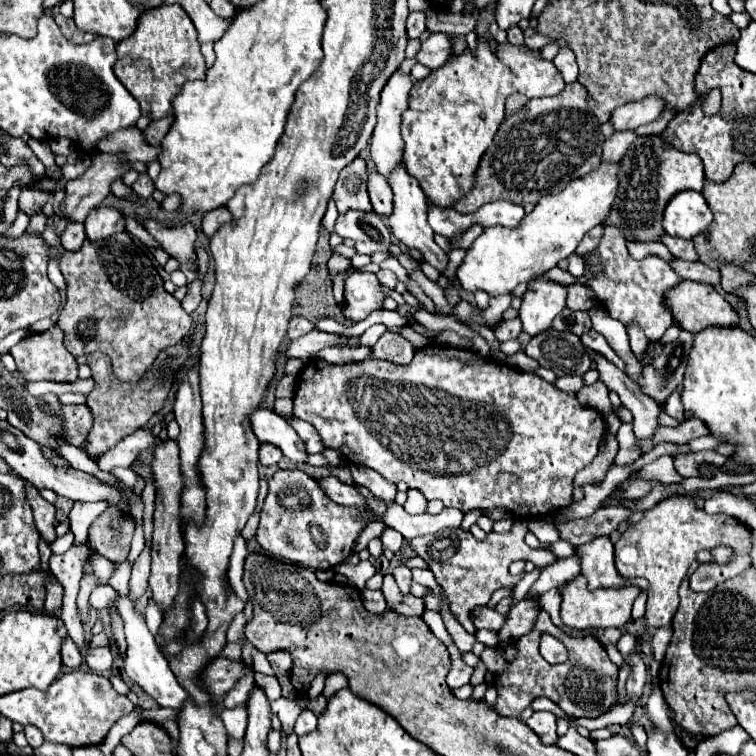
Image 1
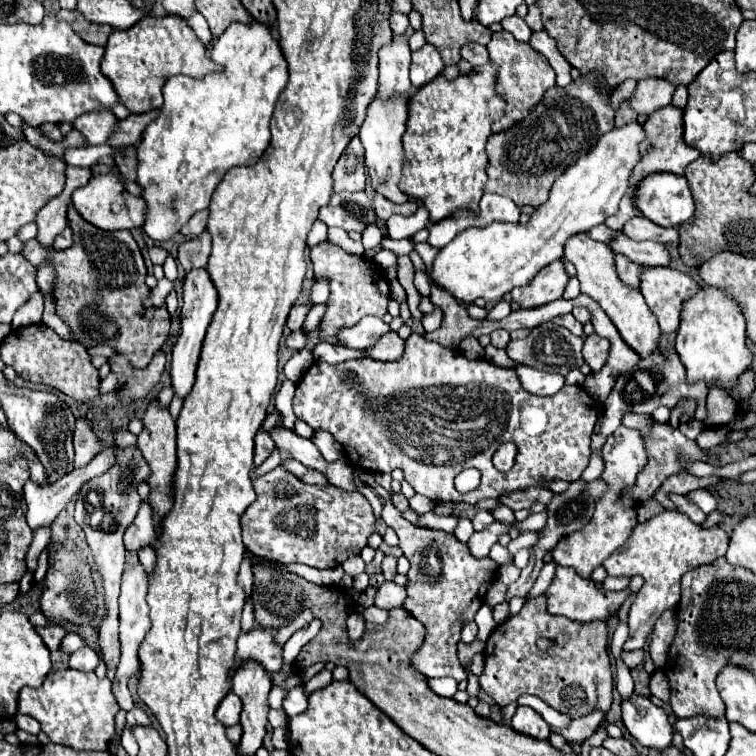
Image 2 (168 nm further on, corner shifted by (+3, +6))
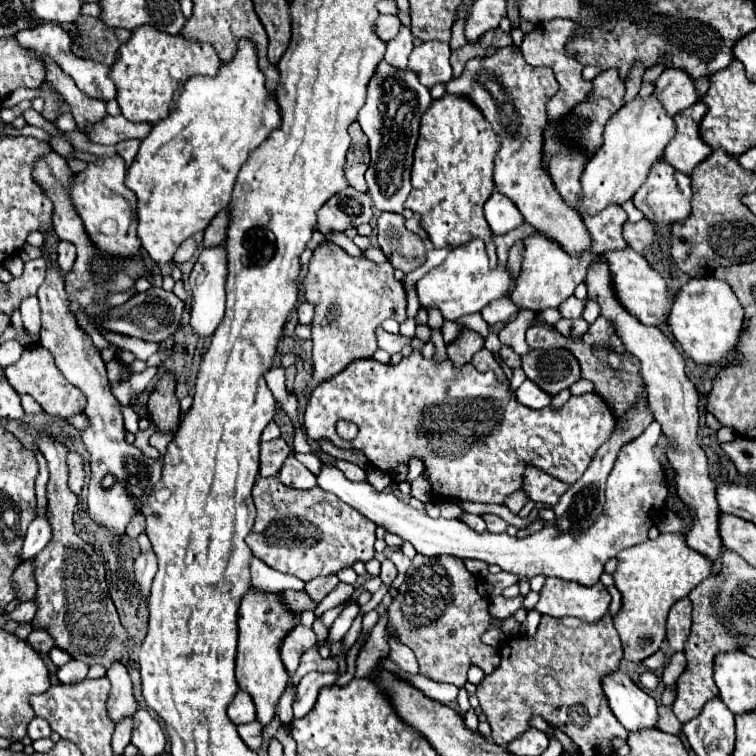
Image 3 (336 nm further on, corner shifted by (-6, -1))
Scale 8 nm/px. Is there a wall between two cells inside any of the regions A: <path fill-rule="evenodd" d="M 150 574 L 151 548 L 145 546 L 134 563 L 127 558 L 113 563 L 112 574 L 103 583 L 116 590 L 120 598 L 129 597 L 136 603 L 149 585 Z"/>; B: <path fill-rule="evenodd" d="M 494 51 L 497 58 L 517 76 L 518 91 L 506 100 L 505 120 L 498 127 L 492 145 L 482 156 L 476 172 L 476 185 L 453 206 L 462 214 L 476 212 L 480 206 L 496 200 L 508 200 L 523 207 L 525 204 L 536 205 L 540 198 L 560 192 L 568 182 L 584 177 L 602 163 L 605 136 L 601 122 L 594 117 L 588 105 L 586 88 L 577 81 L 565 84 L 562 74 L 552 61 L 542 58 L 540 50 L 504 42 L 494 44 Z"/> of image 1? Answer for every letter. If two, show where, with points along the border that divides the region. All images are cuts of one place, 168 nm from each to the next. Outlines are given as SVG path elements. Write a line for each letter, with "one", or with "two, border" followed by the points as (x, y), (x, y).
A: two, border (133, 563), (128, 583), (128, 596)
B: two, border (566, 84), (559, 92), (551, 96), (539, 96), (530, 99), (520, 109), (505, 117)

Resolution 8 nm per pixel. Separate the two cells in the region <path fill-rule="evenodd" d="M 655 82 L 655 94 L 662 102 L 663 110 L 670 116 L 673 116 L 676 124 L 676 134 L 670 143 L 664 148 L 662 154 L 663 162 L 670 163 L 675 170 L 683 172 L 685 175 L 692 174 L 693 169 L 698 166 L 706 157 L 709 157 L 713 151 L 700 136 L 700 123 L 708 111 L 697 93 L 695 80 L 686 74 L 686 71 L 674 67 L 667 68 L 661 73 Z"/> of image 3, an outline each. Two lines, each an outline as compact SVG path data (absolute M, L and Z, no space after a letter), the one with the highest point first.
M671 67L661 74L655 82L655 94L668 115L674 116L700 100L695 80L686 71Z
M701 99L694 105L673 116L676 124L676 134L664 148L663 162L670 163L675 170L685 175L692 174L698 166L713 151L700 136L700 123L708 111Z

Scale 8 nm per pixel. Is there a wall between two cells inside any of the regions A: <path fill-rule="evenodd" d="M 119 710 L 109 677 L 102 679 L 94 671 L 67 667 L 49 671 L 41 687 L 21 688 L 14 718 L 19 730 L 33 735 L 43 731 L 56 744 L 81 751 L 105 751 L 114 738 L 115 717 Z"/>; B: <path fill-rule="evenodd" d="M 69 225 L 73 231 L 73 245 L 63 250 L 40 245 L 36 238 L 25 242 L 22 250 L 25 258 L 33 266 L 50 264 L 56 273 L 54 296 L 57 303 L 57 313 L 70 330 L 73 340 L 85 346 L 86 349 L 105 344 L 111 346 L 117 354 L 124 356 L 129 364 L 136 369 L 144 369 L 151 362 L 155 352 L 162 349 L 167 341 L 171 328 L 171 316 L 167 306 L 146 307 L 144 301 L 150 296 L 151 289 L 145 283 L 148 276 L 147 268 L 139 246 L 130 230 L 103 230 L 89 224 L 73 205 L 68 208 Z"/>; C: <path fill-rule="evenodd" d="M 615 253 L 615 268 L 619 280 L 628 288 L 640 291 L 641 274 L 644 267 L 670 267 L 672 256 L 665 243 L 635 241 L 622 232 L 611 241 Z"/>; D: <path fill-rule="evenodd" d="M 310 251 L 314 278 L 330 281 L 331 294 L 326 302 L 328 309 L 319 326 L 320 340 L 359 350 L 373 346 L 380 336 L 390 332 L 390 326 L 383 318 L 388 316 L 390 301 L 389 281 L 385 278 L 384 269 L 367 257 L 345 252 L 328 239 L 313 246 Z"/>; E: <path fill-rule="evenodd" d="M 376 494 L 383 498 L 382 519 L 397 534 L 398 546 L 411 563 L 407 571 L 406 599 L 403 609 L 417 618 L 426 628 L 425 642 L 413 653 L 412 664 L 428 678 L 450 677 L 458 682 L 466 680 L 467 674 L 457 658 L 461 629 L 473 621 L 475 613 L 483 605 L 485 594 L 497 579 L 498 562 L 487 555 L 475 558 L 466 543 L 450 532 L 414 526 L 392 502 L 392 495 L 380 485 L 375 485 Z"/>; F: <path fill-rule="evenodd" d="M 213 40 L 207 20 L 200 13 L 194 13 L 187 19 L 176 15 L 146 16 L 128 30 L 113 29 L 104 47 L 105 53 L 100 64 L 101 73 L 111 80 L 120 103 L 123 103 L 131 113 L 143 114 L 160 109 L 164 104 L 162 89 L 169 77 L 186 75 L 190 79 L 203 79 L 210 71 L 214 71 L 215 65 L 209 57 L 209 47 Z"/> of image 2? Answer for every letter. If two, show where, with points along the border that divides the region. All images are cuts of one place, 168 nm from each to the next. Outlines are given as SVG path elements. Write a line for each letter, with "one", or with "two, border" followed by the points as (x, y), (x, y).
A: two, border (16, 713), (32, 717), (38, 723), (41, 730)
B: one
C: two, border (615, 253), (624, 253), (643, 267)
D: two, border (382, 317), (366, 314), (353, 325), (342, 327), (335, 335), (338, 343)
E: one
F: two, border (186, 19), (185, 22), (192, 32), (208, 48)

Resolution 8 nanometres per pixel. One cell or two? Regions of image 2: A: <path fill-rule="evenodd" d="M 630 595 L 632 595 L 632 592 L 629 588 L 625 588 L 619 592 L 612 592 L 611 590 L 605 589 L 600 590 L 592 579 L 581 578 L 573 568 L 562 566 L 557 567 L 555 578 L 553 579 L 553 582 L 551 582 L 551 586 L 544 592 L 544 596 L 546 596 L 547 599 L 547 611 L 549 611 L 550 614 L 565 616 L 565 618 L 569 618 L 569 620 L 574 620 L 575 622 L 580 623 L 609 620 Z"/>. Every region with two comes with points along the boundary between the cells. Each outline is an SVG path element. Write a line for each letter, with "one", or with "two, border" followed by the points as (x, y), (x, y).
A: one

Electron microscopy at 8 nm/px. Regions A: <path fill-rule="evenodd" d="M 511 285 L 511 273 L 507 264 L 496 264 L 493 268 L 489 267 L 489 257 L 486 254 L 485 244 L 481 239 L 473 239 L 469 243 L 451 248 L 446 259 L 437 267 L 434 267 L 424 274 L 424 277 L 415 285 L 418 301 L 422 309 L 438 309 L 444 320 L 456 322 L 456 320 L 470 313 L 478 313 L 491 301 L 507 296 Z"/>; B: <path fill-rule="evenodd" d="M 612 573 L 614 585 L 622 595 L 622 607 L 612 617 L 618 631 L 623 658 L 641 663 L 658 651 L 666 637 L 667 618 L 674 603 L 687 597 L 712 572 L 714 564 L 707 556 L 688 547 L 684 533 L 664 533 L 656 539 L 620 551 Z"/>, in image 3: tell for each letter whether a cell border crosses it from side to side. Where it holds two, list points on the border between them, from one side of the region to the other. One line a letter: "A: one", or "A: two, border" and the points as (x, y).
A: one
B: one

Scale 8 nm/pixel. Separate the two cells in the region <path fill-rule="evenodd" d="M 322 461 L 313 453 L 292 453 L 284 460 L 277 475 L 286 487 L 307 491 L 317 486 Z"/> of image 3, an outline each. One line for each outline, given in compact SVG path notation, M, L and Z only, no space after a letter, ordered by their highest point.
M294 453L284 460L277 478L286 487L301 491L307 491L317 486L317 476L314 476L305 465L300 463L294 457Z
M295 453L294 457L302 463L302 465L305 465L314 476L317 476L319 474L319 470L321 470L322 467L322 461L319 459L319 457L316 456L316 454L313 453Z

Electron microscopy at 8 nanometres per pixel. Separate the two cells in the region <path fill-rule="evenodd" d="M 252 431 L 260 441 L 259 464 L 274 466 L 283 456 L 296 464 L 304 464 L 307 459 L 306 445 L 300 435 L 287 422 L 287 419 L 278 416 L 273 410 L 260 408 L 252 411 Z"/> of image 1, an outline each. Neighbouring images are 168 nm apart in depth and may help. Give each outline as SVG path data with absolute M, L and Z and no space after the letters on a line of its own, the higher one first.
M260 408L252 411L251 423L258 441L277 446L283 456L296 464L307 462L306 445L287 419L278 416L273 410Z
M260 443L259 464L262 466L274 466L283 458L280 448L273 444Z

